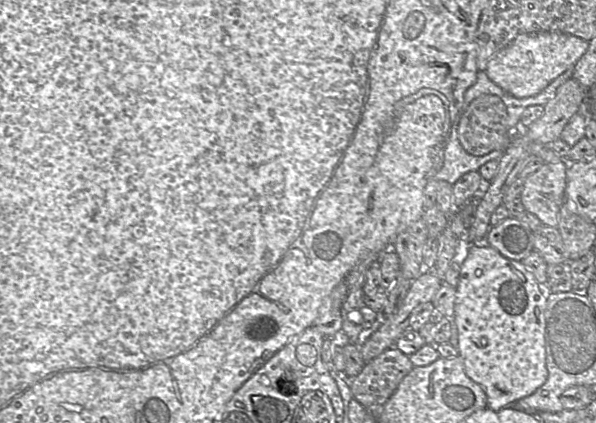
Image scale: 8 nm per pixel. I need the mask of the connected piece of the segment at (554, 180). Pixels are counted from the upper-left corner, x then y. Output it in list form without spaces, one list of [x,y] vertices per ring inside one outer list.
[[[560,160],[556,163],[545,163],[536,172],[525,179],[520,198],[525,210],[536,215],[544,226],[557,227],[559,213],[566,200],[566,171],[569,161]]]

